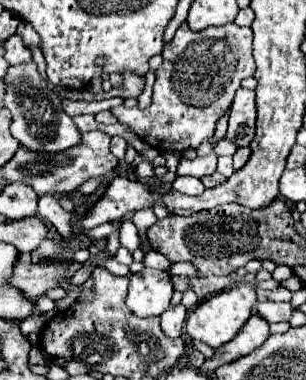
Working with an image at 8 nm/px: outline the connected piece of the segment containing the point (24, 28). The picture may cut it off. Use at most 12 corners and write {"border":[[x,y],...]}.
{"border":[[20,22],[18,34],[24,44],[40,46],[38,32],[28,24]]}

